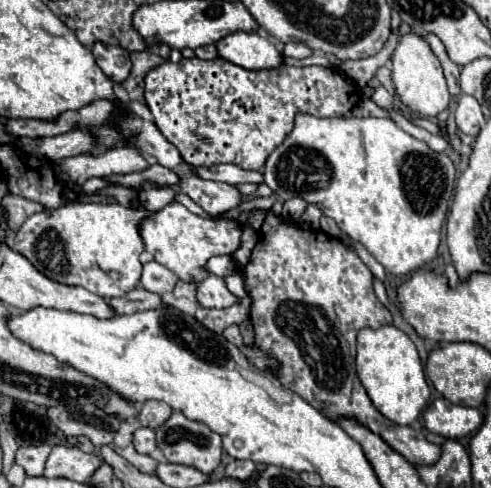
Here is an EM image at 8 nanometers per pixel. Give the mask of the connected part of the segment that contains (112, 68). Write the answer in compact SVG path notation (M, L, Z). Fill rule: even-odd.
M96 42L92 46L92 54L96 58L96 64L100 70L112 80L112 82L124 82L130 74L132 63L129 53L116 46L106 46L102 42Z

